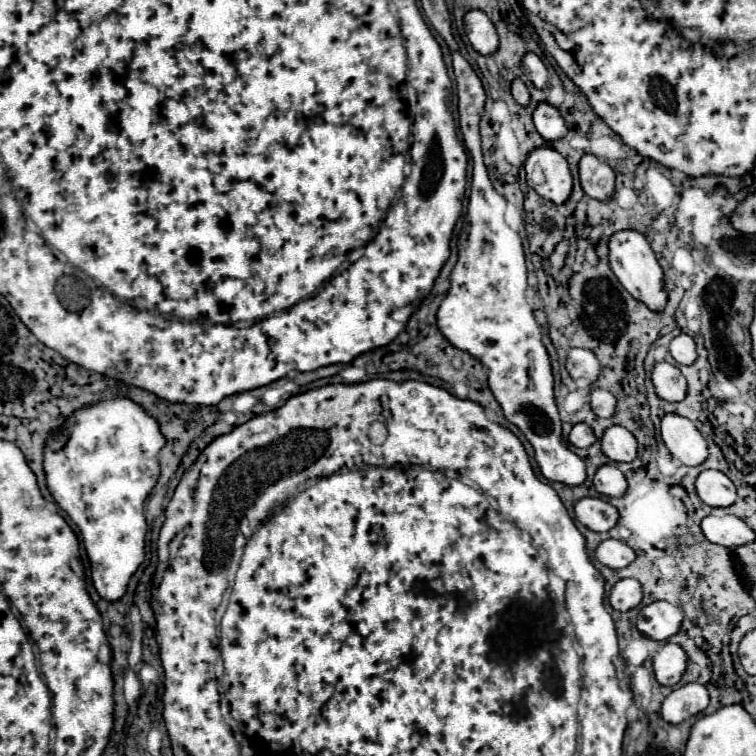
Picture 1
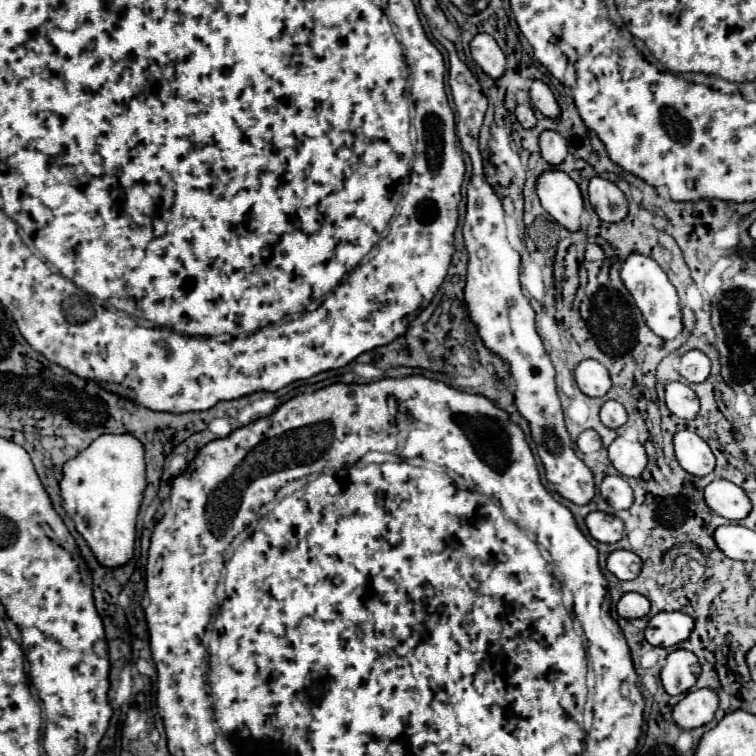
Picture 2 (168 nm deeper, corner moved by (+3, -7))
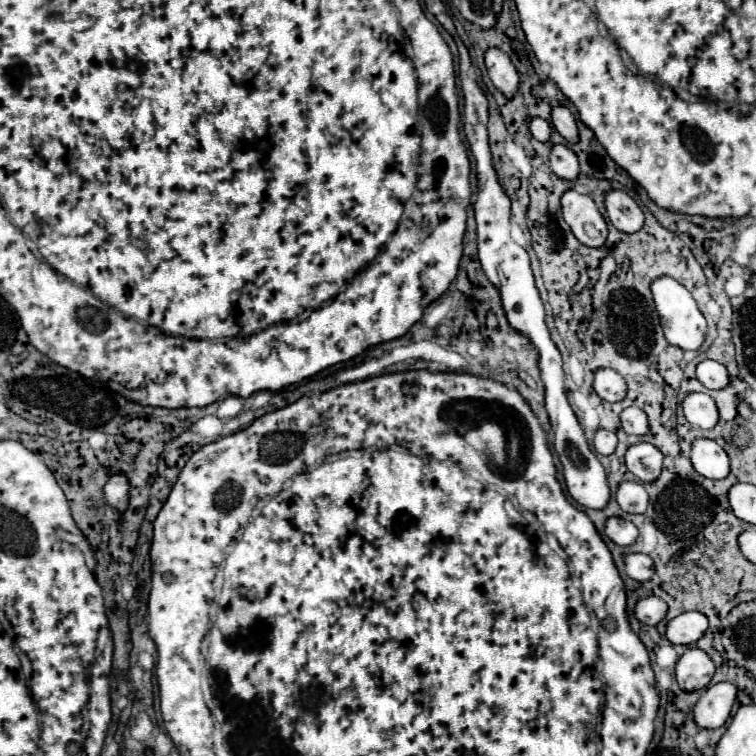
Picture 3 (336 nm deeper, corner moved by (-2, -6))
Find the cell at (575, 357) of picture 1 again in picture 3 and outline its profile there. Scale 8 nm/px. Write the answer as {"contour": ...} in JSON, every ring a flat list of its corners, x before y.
{"contour":[[601,368,601,370,595,372,593,388,607,402,619,402,627,394,625,378,621,374,617,374,615,370,611,370,611,368]]}

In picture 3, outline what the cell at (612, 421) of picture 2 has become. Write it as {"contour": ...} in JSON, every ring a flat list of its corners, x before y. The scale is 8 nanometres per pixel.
{"contour":[[635,406,625,408,621,412,621,424,623,424,623,430,627,434,635,434,635,436,643,436,649,430,647,414,641,408,635,408]]}

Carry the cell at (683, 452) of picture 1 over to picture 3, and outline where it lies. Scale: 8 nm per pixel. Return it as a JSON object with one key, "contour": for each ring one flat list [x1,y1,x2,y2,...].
{"contour":[[695,440,691,446,691,462,699,474,711,480,727,478,729,456,715,440]]}

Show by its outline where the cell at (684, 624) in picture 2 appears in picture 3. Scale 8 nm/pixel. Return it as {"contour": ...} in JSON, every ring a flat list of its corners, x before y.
{"contour":[[683,612,667,626,667,640,673,644,695,644,709,628,707,616,701,612]]}

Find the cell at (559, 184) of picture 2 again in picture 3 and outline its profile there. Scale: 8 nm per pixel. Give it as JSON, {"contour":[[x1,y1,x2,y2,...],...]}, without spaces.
{"contour":[[569,190,561,198,561,204,563,218,581,244,589,248,601,248,607,242,607,222,587,194]]}

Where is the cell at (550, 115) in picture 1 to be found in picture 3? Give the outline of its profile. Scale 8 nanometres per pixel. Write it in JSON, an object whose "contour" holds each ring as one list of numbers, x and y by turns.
{"contour":[[565,144,553,146,549,156,549,166,563,180,575,180,579,176,579,162,571,152,571,148]]}

